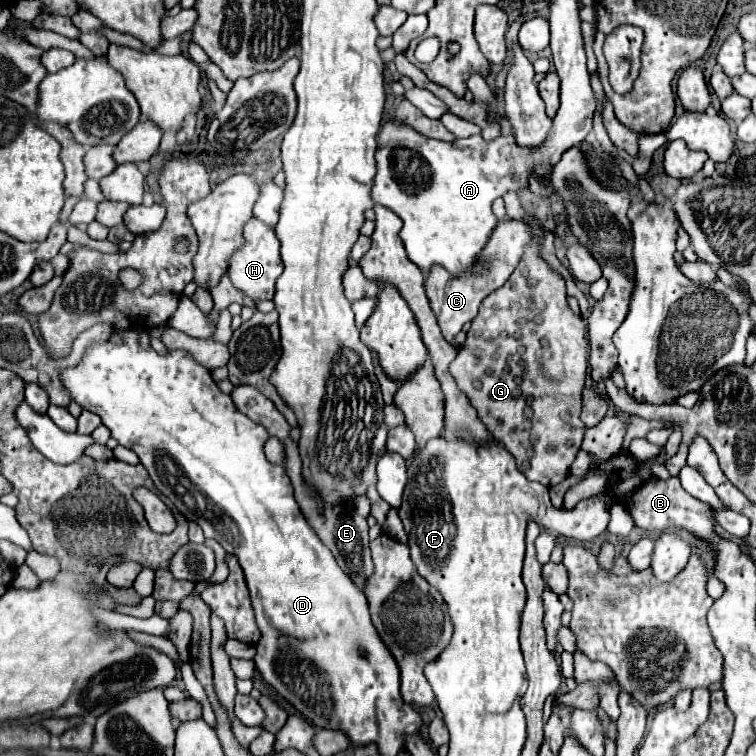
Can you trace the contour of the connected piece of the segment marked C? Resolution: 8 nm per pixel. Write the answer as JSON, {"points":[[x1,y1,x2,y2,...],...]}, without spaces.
{"points":[[510,220,510,222,500,222,490,236,486,248,482,250,478,262,470,272,466,272,462,278,452,278,444,268,434,266,428,276,426,276,426,294,430,298,430,306,438,318,438,326,442,330,442,336,448,344,458,348,456,344,456,334,462,330,462,326,478,314,478,308,482,300,496,288,500,288,508,276,514,272,514,268,520,262,520,256,524,252,524,246,530,242,530,228,522,224,522,220]]}

